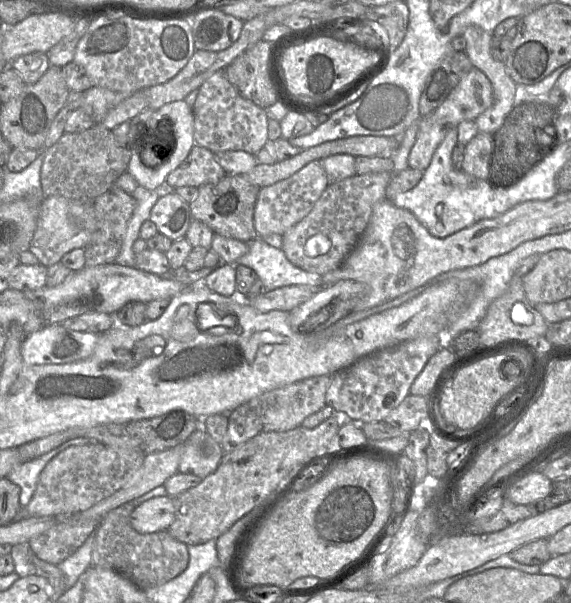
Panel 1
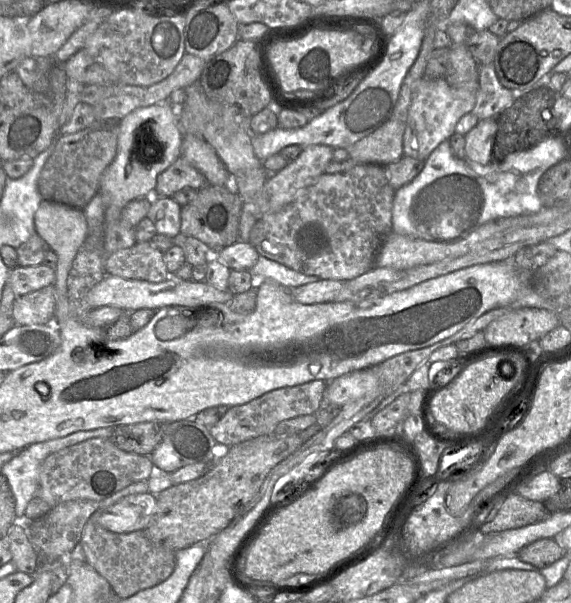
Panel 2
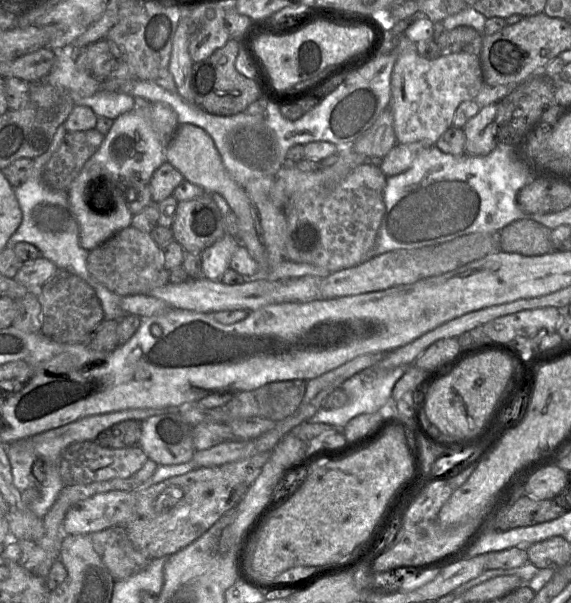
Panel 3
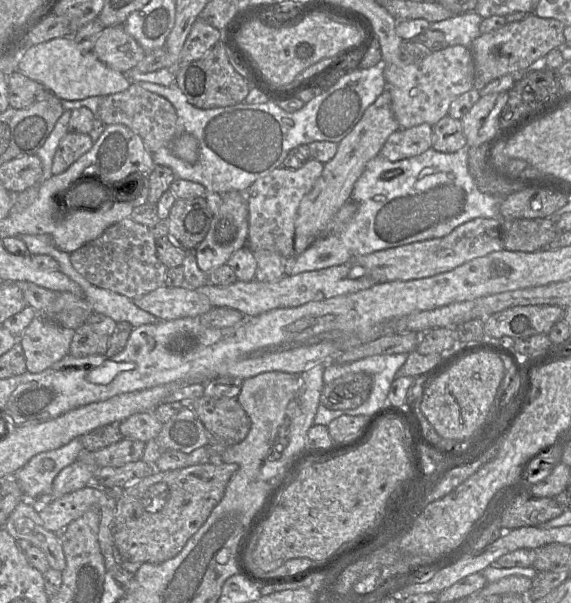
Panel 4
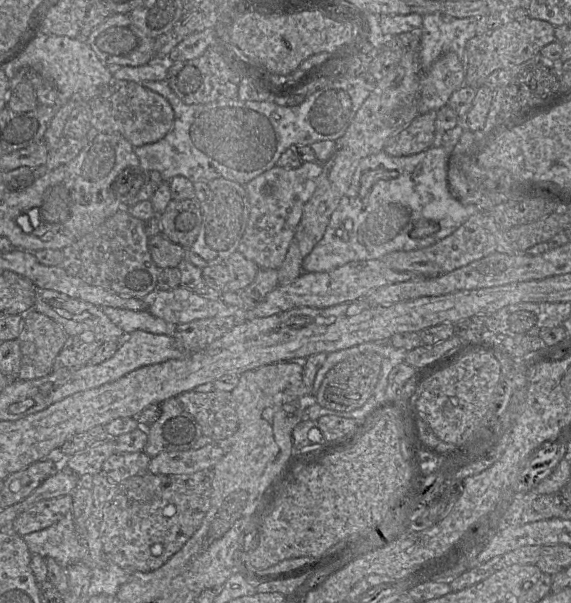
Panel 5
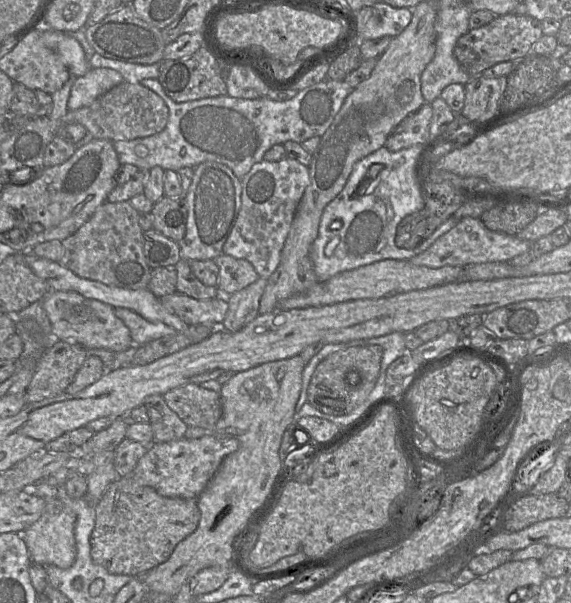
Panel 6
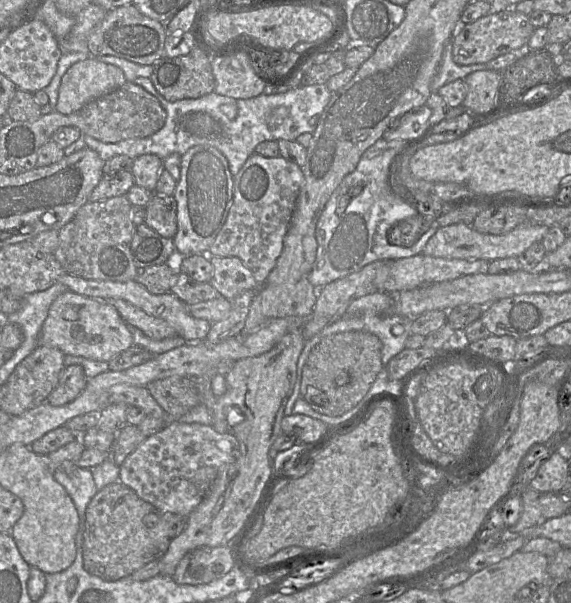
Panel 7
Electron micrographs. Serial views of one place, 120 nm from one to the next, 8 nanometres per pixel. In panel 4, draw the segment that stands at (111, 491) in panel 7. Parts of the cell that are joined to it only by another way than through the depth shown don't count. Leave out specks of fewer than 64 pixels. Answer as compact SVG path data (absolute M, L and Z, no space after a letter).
M211 460L183 469L157 471L121 489L113 538L122 559L129 564L158 564L176 556L222 499L237 469L236 463Z

